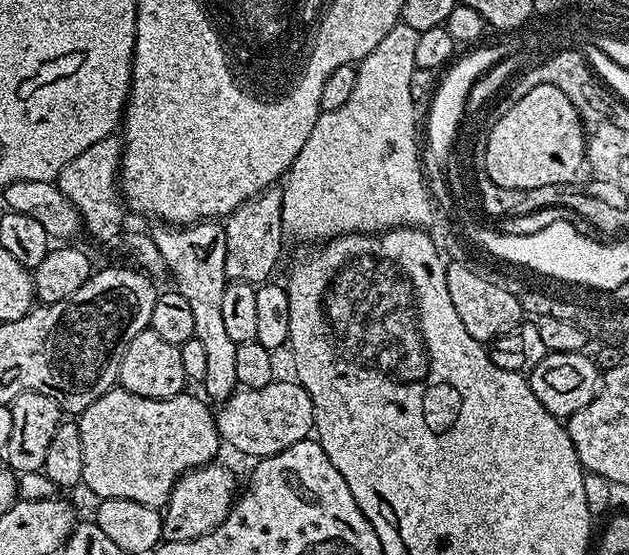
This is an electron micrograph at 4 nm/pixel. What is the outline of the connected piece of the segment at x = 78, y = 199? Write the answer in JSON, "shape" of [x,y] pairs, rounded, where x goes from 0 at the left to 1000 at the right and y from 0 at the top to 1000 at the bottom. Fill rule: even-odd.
{"shape":[[[173,245],[156,252],[156,259],[143,259],[143,267],[130,274],[130,281],[118,281],[118,288],[111,288],[105,303],[99,303],[87,324],[89,337],[102,348],[105,360],[119,368],[137,422],[140,414],[141,425],[159,436],[181,434],[197,407],[200,366],[188,326],[192,276],[194,256],[189,247]]]}

